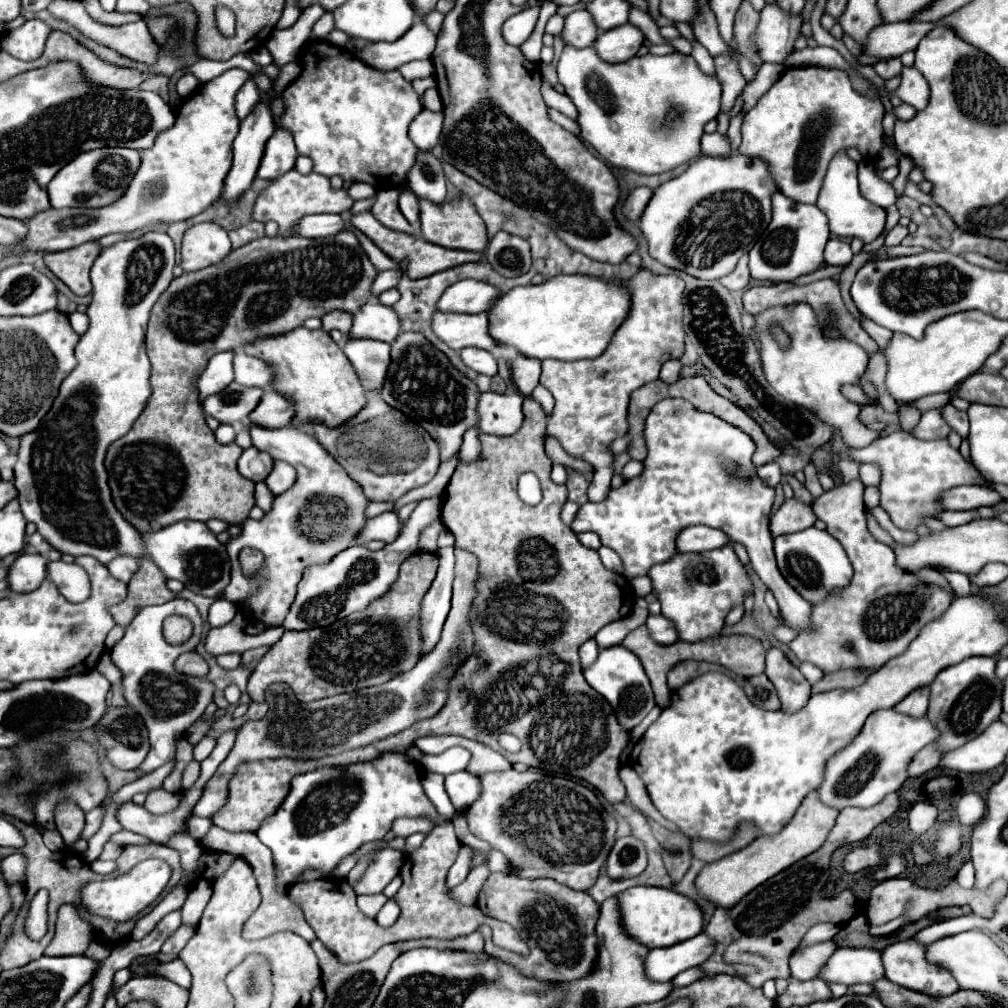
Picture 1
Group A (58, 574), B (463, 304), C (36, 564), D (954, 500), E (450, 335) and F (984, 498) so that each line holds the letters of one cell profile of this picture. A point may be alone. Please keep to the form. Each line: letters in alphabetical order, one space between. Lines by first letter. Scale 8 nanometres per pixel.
A
B
C
D F
E

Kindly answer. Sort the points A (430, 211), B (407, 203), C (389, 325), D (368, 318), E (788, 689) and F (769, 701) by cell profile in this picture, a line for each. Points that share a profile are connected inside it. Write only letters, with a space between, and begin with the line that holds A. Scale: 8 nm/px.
A
B
C D
E
F

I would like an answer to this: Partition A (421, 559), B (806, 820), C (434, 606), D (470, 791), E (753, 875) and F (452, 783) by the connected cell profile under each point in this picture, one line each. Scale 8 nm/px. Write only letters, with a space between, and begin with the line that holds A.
A
B E
C
D F

